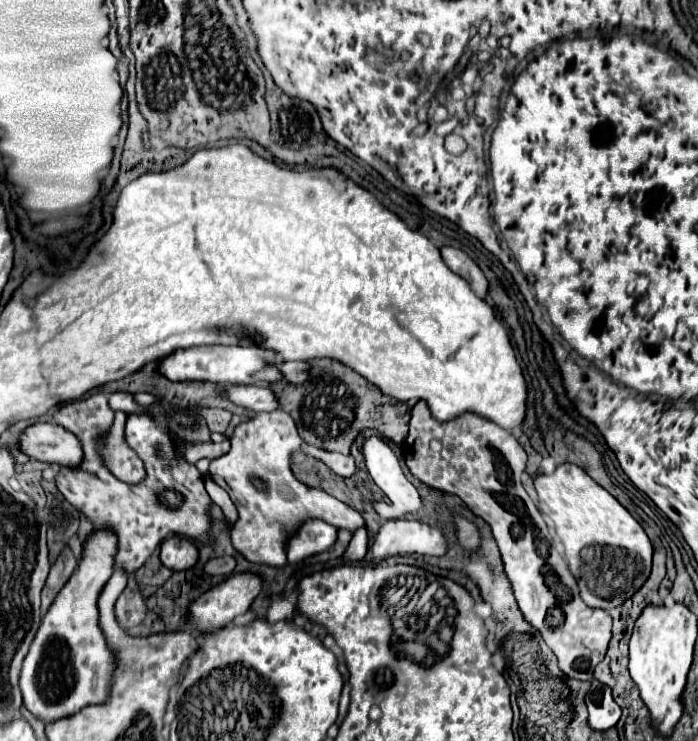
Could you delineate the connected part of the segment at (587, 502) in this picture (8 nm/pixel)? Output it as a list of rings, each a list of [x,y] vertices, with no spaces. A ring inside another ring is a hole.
[[[561,464],[555,468],[553,474],[537,474],[533,484],[537,490],[537,506],[555,524],[555,532],[565,546],[569,568],[575,580],[579,582],[581,598],[585,600],[585,604],[593,608],[603,608],[603,610],[621,606],[621,602],[625,602],[625,598],[631,598],[649,578],[653,548],[645,530],[605,488],[593,482],[585,474],[585,470],[575,464]]]

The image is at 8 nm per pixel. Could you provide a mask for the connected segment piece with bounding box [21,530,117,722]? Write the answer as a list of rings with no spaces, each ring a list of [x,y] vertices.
[[[97,530],[87,538],[77,570],[57,594],[25,656],[21,670],[23,704],[43,722],[55,722],[89,704],[101,704],[107,698],[115,658],[111,658],[111,650],[97,624],[97,598],[113,574],[115,548],[117,538],[111,530]]]

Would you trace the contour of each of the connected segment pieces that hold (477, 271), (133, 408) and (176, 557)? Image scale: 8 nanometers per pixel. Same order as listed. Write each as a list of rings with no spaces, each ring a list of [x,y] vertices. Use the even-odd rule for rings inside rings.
[[[441,248],[441,256],[445,260],[445,264],[455,272],[459,274],[463,280],[469,282],[471,290],[485,300],[487,296],[487,278],[483,276],[481,268],[463,252],[463,250],[457,250],[457,248]]]
[[[113,392],[109,396],[109,406],[111,406],[111,410],[121,410],[125,414],[139,412],[139,404],[135,402],[133,394],[129,394],[129,392]]]
[[[171,536],[161,544],[159,558],[171,570],[187,570],[197,562],[197,546],[185,538]]]

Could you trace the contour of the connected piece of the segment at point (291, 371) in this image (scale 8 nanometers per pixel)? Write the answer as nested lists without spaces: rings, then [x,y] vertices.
[[[279,360],[277,368],[283,374],[283,378],[289,380],[291,384],[301,384],[307,378],[307,372],[309,372],[307,362],[285,362],[285,360]]]

